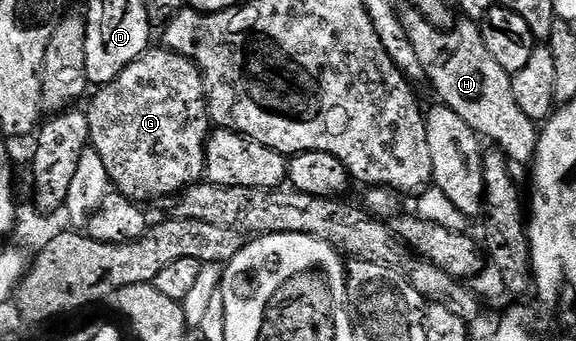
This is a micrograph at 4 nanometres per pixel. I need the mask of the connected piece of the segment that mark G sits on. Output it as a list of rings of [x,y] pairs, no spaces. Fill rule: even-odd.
[[[149,48],[137,60],[133,60],[133,64],[126,66],[121,72],[121,76],[117,76],[117,80],[98,87],[94,91],[95,95],[93,95],[94,93],[90,95],[90,98],[92,97],[91,103],[85,106],[91,132],[90,145],[101,156],[101,160],[105,160],[105,168],[111,177],[112,187],[118,193],[124,194],[126,198],[134,198],[140,204],[146,203],[146,198],[163,198],[166,194],[171,194],[170,196],[178,195],[187,187],[195,185],[196,182],[204,181],[207,172],[207,140],[213,130],[211,113],[207,110],[207,84],[197,63],[172,50],[166,48],[155,49]]]

